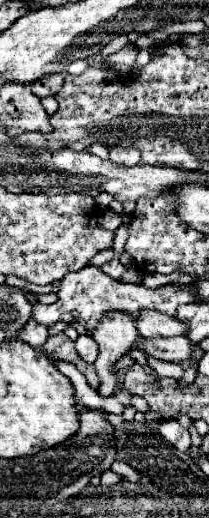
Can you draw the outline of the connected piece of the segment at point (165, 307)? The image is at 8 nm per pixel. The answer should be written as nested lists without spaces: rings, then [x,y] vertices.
[[[87,266],[79,272],[67,274],[61,280],[59,300],[55,304],[51,304],[51,306],[35,304],[33,306],[33,318],[39,324],[51,326],[51,324],[59,322],[63,314],[79,314],[79,320],[85,322],[87,330],[91,330],[99,322],[99,316],[103,316],[103,312],[109,312],[109,310],[125,310],[125,312],[131,312],[135,316],[135,312],[139,312],[139,308],[151,308],[151,310],[159,310],[163,314],[173,316],[175,308],[179,304],[189,304],[189,302],[193,302],[193,294],[189,292],[187,286],[167,284],[167,286],[159,286],[159,288],[151,290],[151,288],[145,288],[145,286],[121,284],[121,282],[109,278],[107,274],[103,274],[99,268]]]

